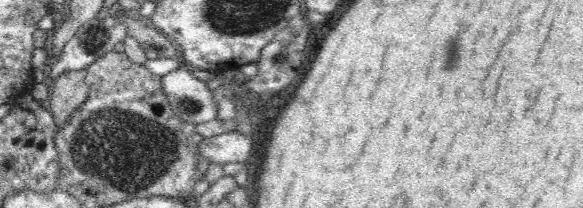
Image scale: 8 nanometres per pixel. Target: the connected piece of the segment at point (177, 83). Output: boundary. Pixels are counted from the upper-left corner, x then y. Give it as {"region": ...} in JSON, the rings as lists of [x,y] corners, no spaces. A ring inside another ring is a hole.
{"region":[[[190,67],[167,72],[161,81],[161,90],[177,121],[197,125],[218,119],[219,107],[213,104],[216,93],[209,90],[207,83],[196,79]]]}

